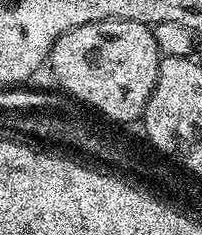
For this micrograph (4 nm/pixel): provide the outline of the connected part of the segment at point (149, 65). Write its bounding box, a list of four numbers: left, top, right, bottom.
[47,20,162,118]

